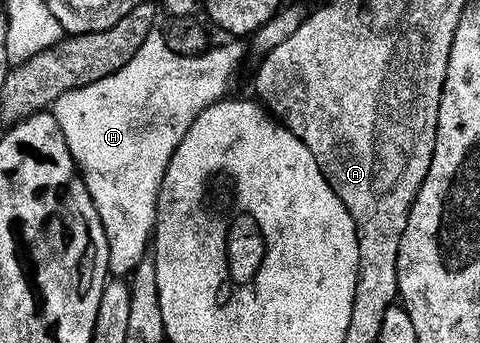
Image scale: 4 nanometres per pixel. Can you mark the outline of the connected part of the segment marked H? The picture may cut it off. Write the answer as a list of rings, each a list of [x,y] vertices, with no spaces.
[[[156,30],[150,35],[148,42],[144,42],[144,46],[140,46],[138,53],[119,72],[95,84],[85,84],[80,90],[72,90],[68,94],[61,96],[54,104],[52,111],[55,118],[60,122],[60,130],[64,130],[64,138],[68,142],[68,150],[72,154],[79,172],[82,173],[82,179],[86,182],[86,189],[90,191],[92,202],[100,214],[100,222],[104,222],[104,230],[108,234],[108,246],[110,247],[110,271],[115,277],[133,277],[134,272],[140,266],[140,262],[147,259],[148,249],[151,247],[154,234],[154,219],[158,216],[158,195],[160,194],[160,186],[162,185],[164,174],[168,170],[168,166],[172,162],[180,142],[184,142],[188,130],[196,122],[198,115],[204,109],[211,108],[212,105],[217,104],[218,101],[227,99],[229,92],[226,91],[229,90],[230,83],[234,80],[234,75],[241,70],[242,63],[246,60],[246,48],[242,45],[245,43],[226,43],[230,44],[224,45],[223,48],[211,47],[209,50],[199,52],[193,56],[181,56],[171,50],[166,44],[165,35]]]

